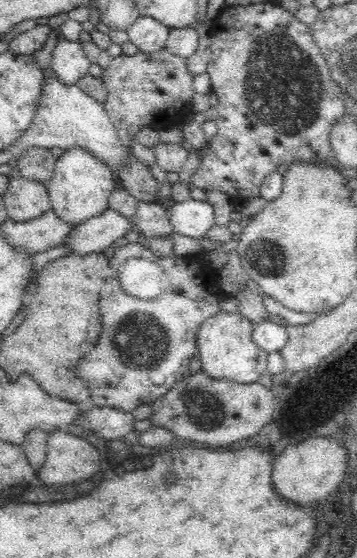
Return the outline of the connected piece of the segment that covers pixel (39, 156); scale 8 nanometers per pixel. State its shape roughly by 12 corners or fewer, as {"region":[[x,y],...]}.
{"region":[[26,148],[16,173],[46,184],[56,159],[48,148]]}

